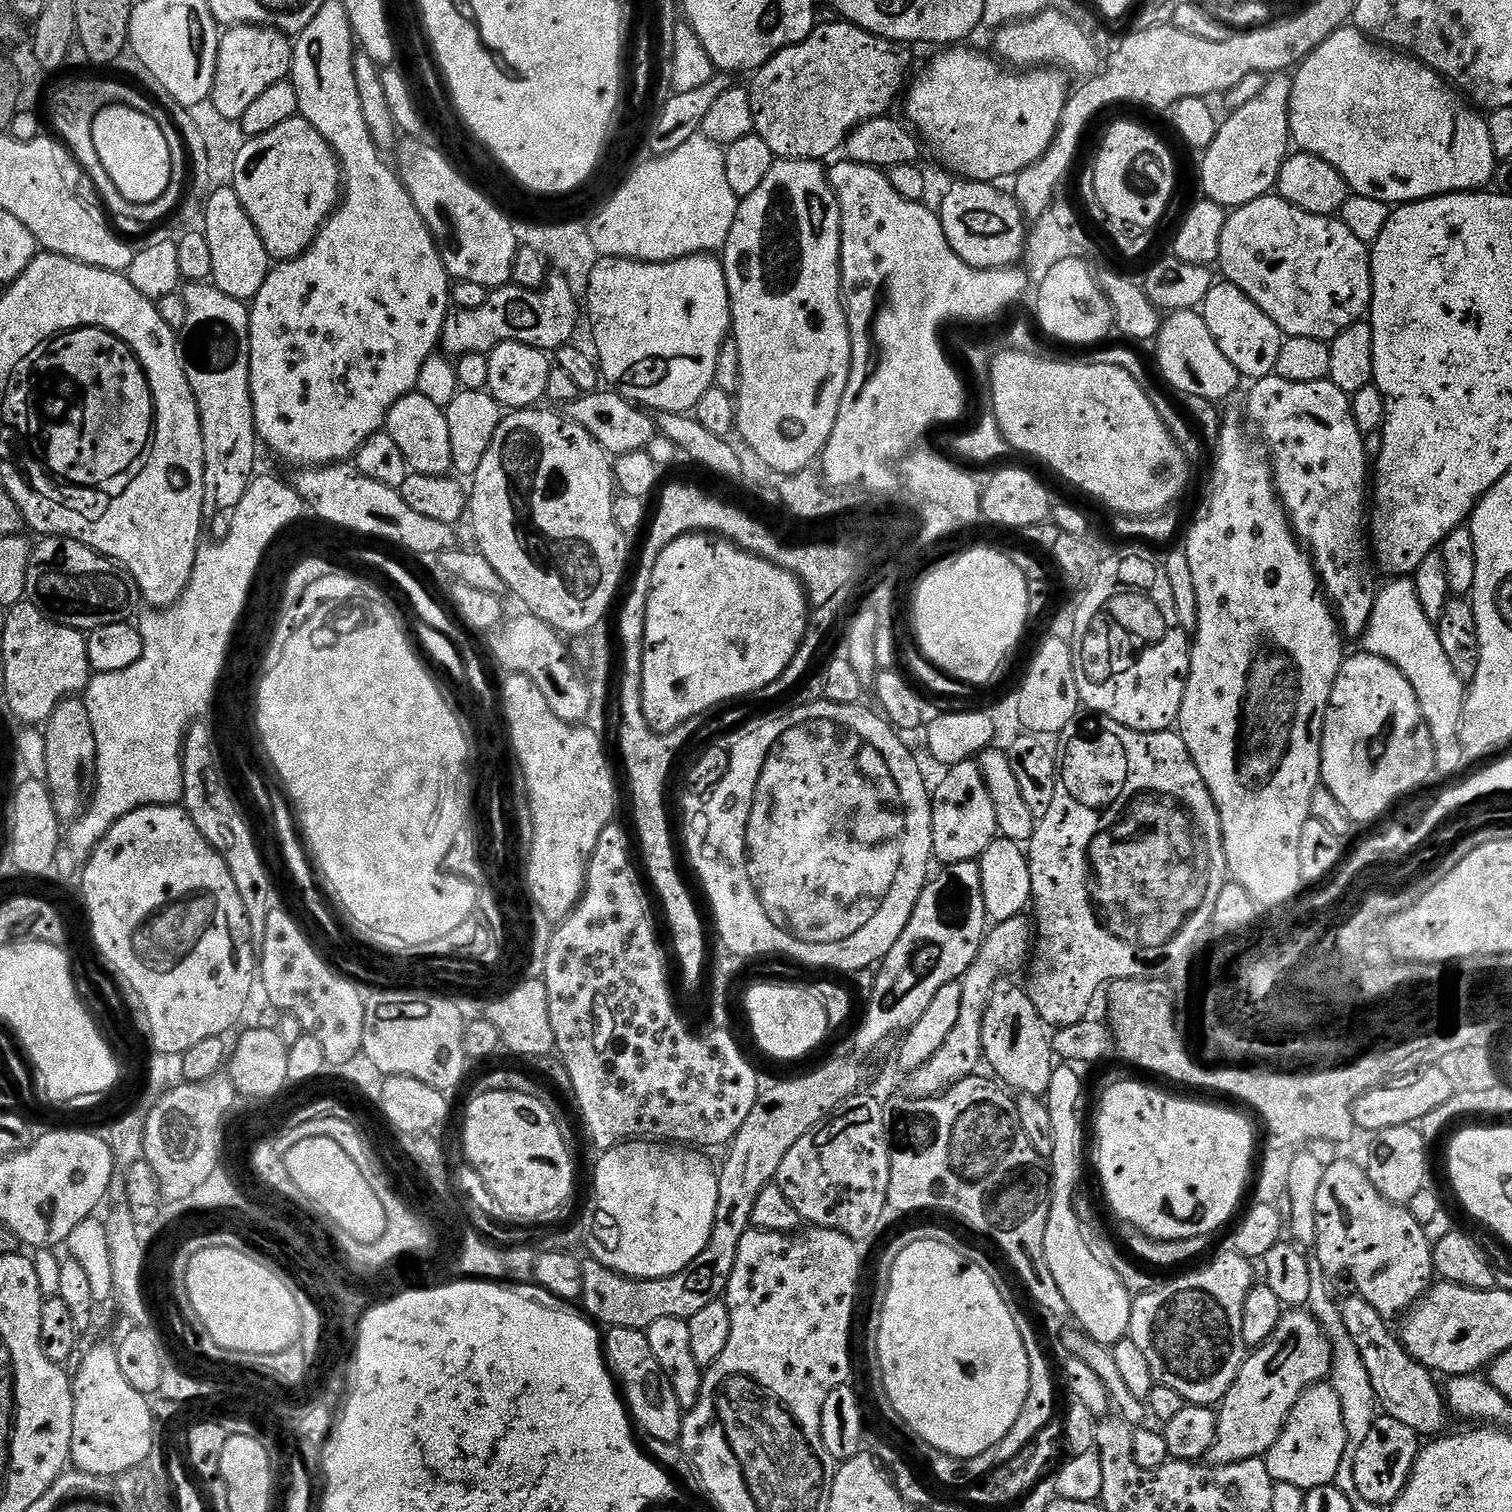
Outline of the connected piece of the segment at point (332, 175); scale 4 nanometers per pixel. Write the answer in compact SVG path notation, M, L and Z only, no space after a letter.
M302 118L287 120L266 134L248 138L234 163L230 186L250 214L269 257L276 262L298 258L312 247L320 227L342 199L342 173L336 152Z

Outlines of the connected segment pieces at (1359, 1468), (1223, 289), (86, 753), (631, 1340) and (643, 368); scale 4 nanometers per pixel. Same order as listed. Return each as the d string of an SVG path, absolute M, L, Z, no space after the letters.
M1378 1415L1354 1461L1355 1485L1362 1498L1381 1506L1392 1505L1412 1477L1412 1468L1420 1457L1421 1447L1421 1437L1410 1430L1410 1426L1398 1422L1393 1416Z
M1227 282L1213 283L1210 294L1204 299L1202 315L1206 326L1210 326L1210 334L1214 334L1214 342L1218 342L1218 350L1226 354L1241 377L1248 379L1249 376L1249 381L1255 382L1275 373L1278 350L1282 350L1286 337L1247 294L1238 290L1238 286Z
M69 698L63 700L54 710L54 714L43 725L44 737L44 770L49 792L52 793L54 810L61 822L75 822L92 803L92 793L96 790L96 759L98 758L98 742L94 742L94 726L90 722L90 710L83 699Z
M608 1328L602 1336L602 1347L606 1363L618 1377L623 1399L639 1431L641 1428L650 1439L660 1444L675 1445L682 1434L686 1412L681 1408L678 1398L674 1398L674 1386L670 1386L662 1366L658 1366L654 1350L650 1350L647 1331L638 1328Z
M712 254L687 256L681 260L667 260L661 264L647 264L641 260L619 260L617 256L600 258L593 266L593 273L590 274L586 297L586 320L592 323L592 340L596 343L594 356L598 361L600 375L607 383L608 380L612 383L609 385L615 391L619 392L627 400L631 400L633 404L643 406L648 410L678 412L681 414L691 413L696 407L698 398L702 398L702 394L706 394L706 390L710 390L715 385L718 354L722 350L725 340L729 339L732 330L732 303L728 297L724 265Z

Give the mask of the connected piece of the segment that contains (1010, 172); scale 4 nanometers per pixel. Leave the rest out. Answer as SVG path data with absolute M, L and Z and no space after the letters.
M948 46L937 51L940 53L921 70L920 77L907 85L902 100L903 115L921 141L927 147L929 144L933 154L950 171L957 172L957 177L977 182L1004 182L1000 180L1019 176L1050 150L1070 95L1069 77L1055 66L1013 70L991 55L964 47L968 46Z

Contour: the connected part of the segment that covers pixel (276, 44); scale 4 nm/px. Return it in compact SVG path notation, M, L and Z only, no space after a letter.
M237 24L229 27L220 38L214 86L210 97L215 109L222 114L222 118L239 121L242 114L246 114L247 108L257 100L258 94L270 90L270 86L274 86L279 80L289 79L292 71L293 47L293 41L276 28L262 28L259 24Z

